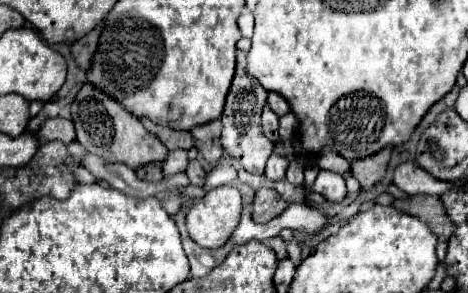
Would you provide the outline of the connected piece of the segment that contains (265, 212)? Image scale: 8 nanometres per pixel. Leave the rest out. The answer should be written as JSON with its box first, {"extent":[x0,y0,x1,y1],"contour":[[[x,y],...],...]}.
{"extent":[253,189,287,223],"contour":[[[257,189],[253,201],[253,221],[267,223],[281,215],[287,209],[287,203],[279,197],[275,189]]]}

